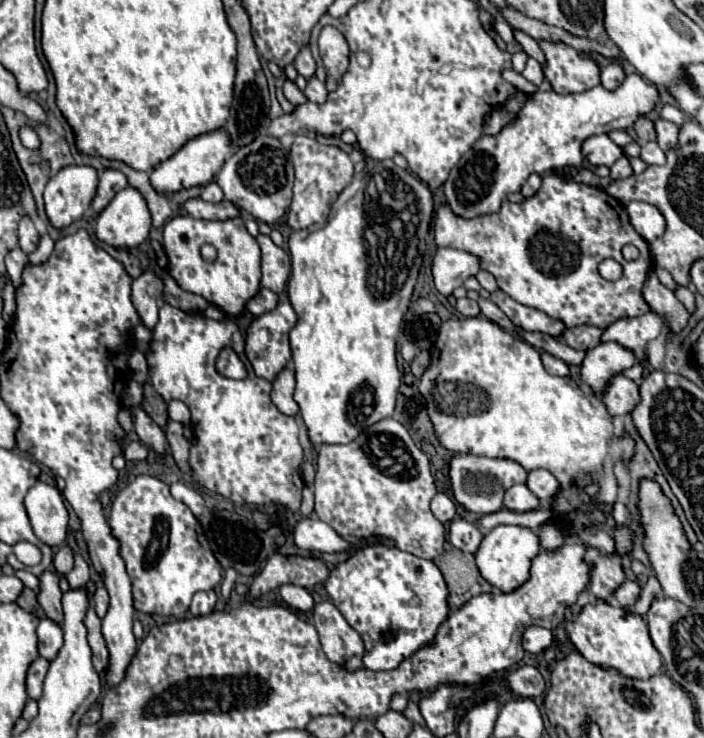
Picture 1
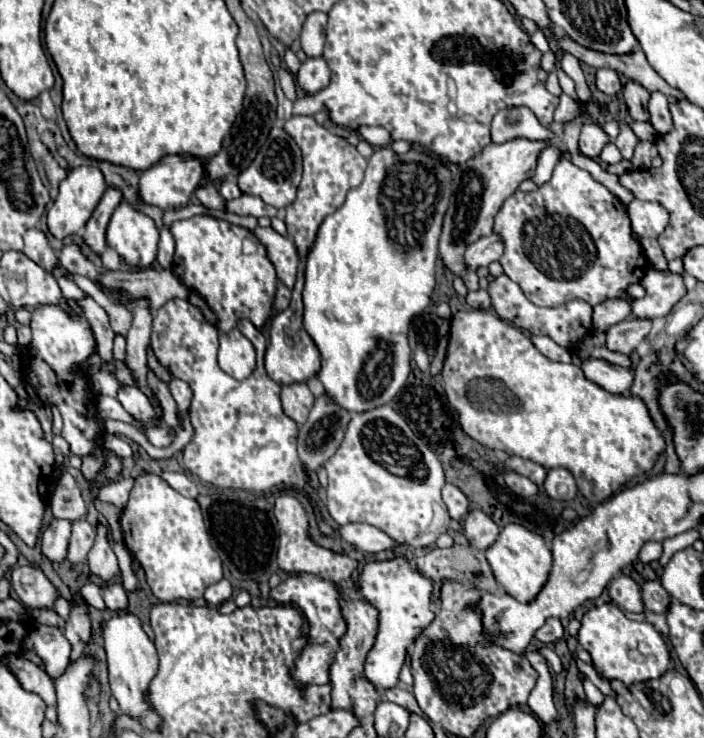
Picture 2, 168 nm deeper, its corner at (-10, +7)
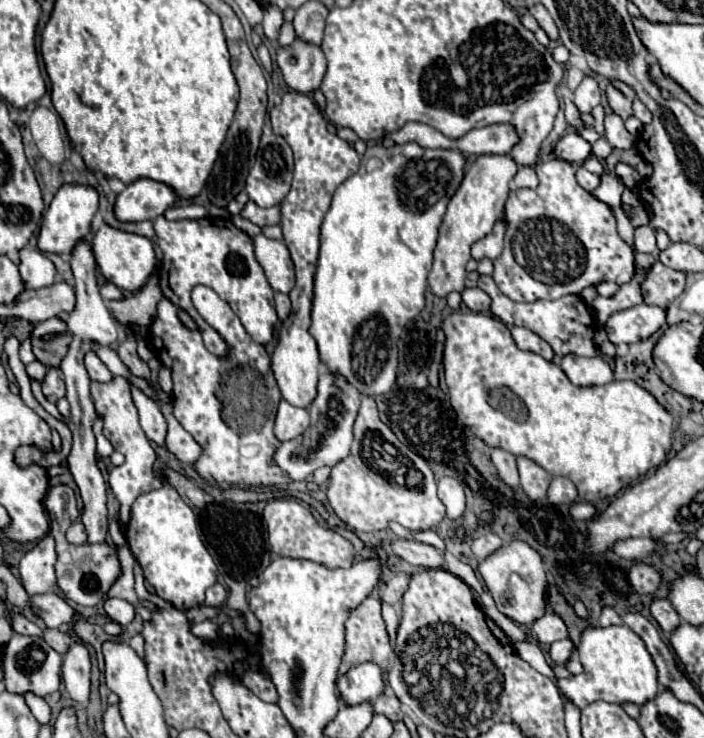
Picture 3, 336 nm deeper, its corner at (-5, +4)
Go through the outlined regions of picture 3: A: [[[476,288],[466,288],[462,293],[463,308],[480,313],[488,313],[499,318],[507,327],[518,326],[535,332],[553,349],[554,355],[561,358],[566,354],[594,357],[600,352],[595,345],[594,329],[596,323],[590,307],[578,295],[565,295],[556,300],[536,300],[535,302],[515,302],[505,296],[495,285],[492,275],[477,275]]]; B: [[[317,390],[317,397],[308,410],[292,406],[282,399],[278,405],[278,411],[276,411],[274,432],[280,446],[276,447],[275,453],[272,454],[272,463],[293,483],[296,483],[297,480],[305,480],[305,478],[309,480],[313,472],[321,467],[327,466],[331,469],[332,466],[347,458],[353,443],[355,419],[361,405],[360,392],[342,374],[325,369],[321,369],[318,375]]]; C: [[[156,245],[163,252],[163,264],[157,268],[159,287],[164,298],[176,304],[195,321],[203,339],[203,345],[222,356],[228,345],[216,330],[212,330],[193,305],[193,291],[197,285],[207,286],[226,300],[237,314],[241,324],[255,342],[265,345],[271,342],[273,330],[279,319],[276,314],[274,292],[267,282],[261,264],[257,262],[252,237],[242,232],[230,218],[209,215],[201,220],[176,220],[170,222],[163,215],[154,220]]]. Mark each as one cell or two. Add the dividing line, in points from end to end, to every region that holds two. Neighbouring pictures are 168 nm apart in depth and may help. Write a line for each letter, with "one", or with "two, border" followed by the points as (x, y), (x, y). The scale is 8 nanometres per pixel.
A: two, border (477, 287), (480, 287), (490, 298), (490, 313)
B: two, border (308, 410), (309, 423), (303, 433), (300, 436), (280, 443)
C: one

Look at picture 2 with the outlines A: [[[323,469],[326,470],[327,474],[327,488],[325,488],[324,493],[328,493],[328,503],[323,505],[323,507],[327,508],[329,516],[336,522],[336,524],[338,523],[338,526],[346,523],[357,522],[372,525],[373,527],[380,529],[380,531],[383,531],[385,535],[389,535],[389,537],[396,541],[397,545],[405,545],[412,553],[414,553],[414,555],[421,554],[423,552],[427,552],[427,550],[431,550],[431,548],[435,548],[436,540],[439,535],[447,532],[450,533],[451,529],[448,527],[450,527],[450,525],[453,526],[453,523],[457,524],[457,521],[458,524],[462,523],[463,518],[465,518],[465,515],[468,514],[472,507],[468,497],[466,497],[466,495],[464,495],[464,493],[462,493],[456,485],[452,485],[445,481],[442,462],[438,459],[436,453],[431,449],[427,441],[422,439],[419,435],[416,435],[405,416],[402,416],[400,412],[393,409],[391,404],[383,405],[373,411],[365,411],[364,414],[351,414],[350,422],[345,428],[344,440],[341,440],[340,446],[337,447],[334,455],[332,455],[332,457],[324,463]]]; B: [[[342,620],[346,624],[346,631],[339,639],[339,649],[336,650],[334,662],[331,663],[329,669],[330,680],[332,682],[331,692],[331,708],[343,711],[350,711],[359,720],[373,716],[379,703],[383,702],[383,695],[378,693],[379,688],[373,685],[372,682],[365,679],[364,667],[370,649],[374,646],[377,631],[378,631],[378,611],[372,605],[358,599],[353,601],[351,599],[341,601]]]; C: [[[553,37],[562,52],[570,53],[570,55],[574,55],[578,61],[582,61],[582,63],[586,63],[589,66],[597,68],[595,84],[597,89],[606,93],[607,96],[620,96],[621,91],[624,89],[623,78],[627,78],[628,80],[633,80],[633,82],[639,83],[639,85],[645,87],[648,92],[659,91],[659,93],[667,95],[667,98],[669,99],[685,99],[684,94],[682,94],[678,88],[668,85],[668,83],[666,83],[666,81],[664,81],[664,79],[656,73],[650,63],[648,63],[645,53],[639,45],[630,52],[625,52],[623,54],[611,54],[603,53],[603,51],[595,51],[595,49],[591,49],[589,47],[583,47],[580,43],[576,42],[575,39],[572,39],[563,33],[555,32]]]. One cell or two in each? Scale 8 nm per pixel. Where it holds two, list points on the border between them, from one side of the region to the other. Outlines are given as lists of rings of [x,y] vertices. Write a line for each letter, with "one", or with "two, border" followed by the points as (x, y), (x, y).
A: two, border (447, 483), (441, 489), (440, 495), (453, 522)
B: one
C: two, border (597, 68), (612, 68), (622, 78)

